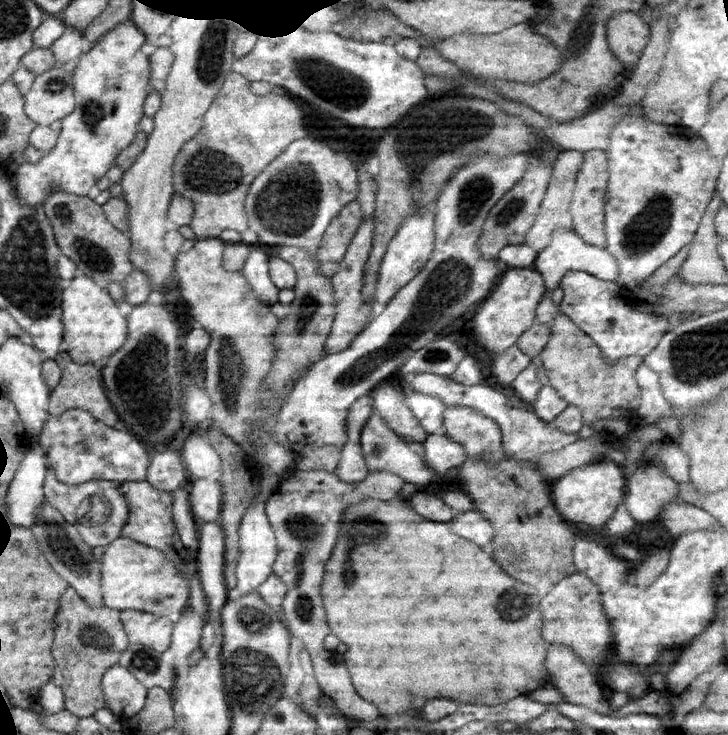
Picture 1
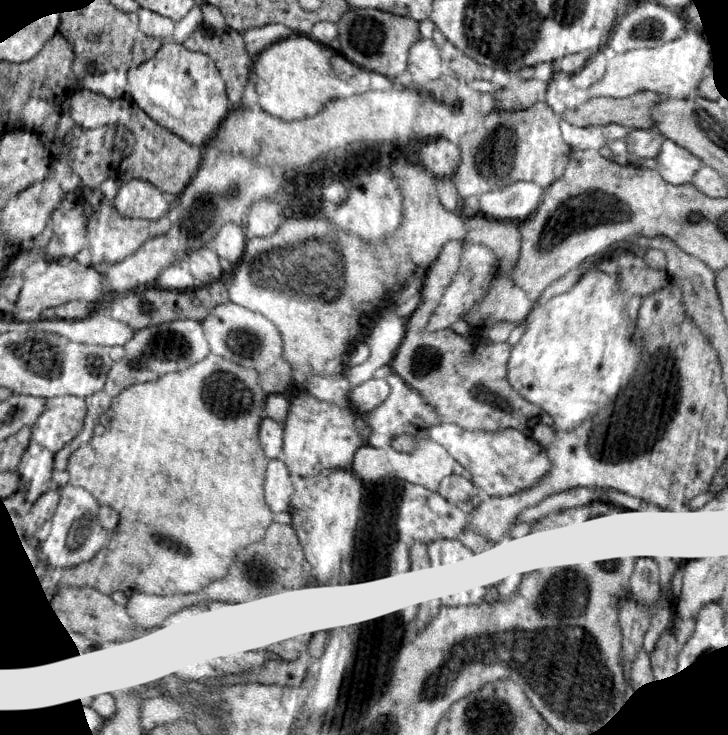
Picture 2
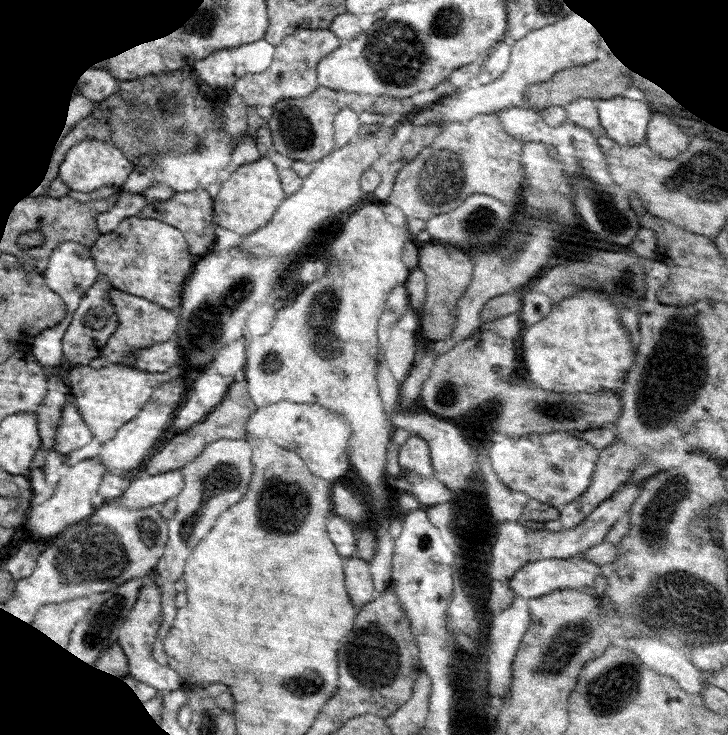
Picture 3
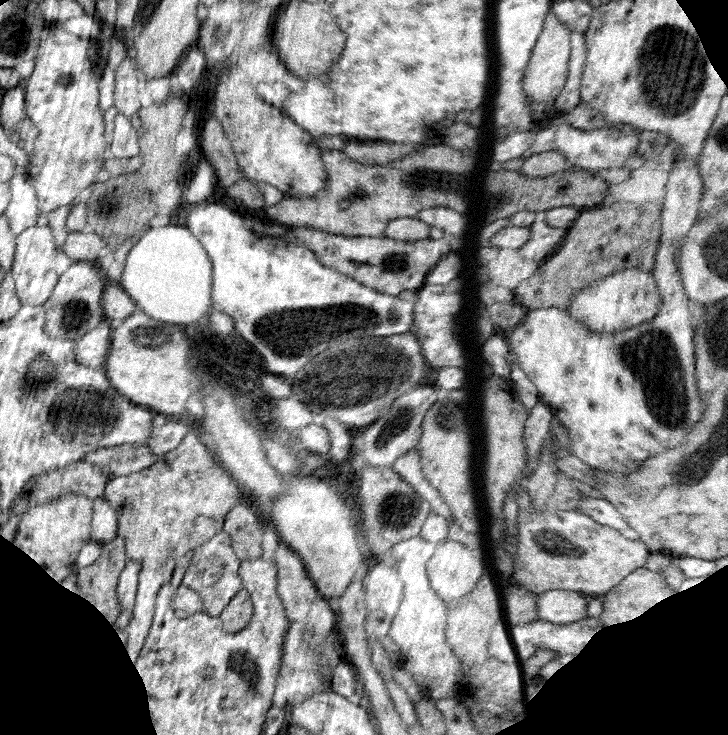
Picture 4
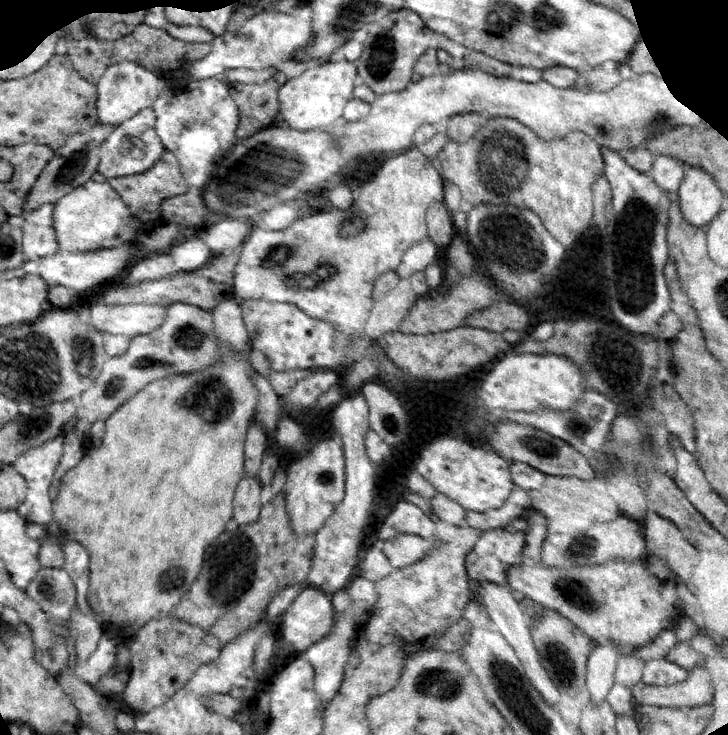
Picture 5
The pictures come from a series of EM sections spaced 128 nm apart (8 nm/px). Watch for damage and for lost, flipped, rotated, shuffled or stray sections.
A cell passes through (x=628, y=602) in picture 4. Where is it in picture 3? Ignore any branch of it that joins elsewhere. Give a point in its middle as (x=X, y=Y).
(x=268, y=608)

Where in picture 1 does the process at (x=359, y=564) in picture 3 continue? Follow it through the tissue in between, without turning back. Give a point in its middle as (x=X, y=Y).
(x=472, y=526)

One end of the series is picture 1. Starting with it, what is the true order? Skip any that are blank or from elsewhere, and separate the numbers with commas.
1, 5, 3, 2, 4

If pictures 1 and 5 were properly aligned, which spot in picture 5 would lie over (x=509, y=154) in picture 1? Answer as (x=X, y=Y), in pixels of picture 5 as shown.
(x=613, y=445)

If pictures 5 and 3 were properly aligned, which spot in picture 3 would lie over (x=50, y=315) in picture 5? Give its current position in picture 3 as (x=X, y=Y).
(x=103, y=503)

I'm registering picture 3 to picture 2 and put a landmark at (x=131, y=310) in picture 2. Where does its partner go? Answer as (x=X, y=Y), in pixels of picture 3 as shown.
(x=165, y=464)

